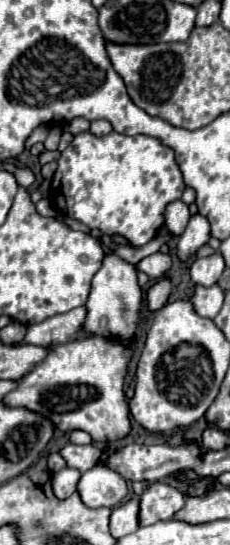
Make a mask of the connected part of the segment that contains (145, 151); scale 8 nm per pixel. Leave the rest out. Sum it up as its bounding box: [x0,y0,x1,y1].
[48,131,186,245]

